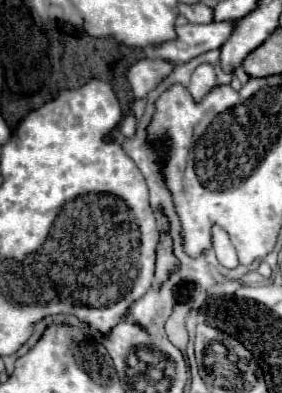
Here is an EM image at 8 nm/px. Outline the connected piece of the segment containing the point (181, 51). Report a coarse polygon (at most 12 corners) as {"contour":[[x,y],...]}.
{"contour":[[236,22],[176,26],[154,56],[184,64],[220,48]]}

